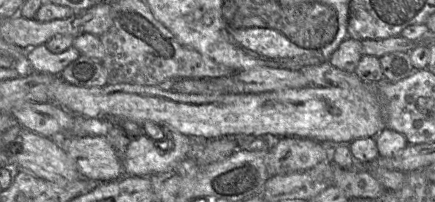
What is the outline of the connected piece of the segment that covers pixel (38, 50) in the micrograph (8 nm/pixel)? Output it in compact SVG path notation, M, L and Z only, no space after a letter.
M42 44L27 50L27 63L31 71L59 76L66 66L80 56L81 53L74 46L55 54Z

